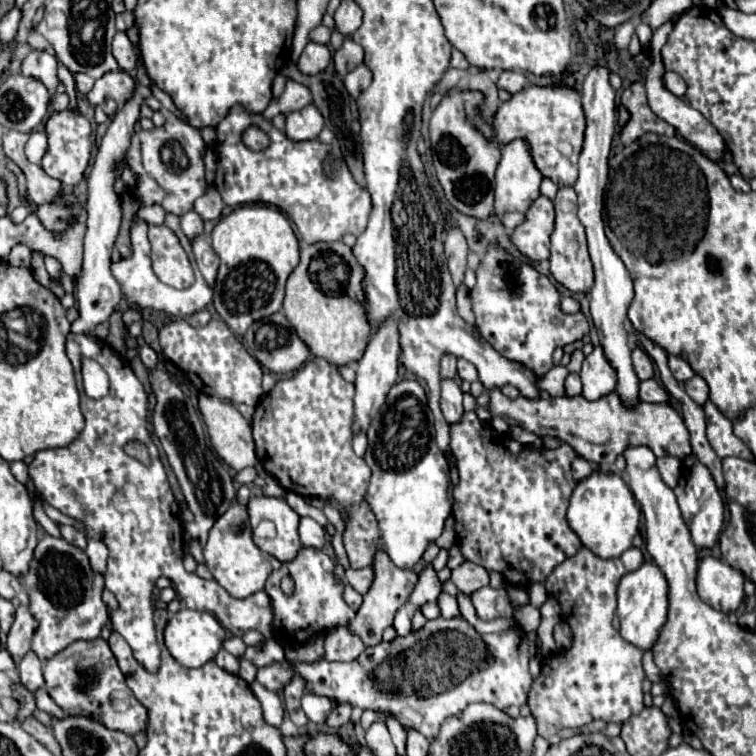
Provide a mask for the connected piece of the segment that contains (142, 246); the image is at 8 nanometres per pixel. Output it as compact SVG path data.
M168 213L164 225L170 227L170 229L176 233L176 237L180 239L180 245L184 247L184 251L186 251L188 257L190 257L190 263L192 263L194 273L196 273L196 281L194 281L192 287L188 287L188 289L174 289L174 287L164 285L164 283L156 277L156 273L154 273L152 267L150 267L150 257L148 257L146 223L134 223L134 225L132 225L132 231L130 231L130 239L132 239L132 255L130 255L128 259L122 259L120 263L112 263L112 273L114 273L116 281L120 283L124 295L128 297L128 301L130 301L132 305L136 305L136 307L140 307L140 309L148 307L148 309L164 311L164 313L168 313L168 315L172 315L172 317L188 317L188 315L192 315L192 313L196 313L196 311L202 311L202 309L212 301L212 289L206 285L204 277L202 277L200 271L196 269L196 261L194 261L192 245L190 245L190 241L186 239L186 235L184 235L182 229L180 229L180 217Z

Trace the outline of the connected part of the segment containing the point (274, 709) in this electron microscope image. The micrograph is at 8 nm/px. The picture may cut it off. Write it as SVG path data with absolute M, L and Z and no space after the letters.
M252 681L250 683L254 695L258 697L258 701L262 703L262 711L264 711L264 719L274 725L274 727L280 727L282 723L282 717L284 717L284 707L282 707L282 701L278 697L278 693L274 691L268 691L264 685L260 685L258 681Z

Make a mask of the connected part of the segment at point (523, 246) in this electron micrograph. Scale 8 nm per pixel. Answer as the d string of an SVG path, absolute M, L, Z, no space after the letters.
M538 197L526 213L526 221L512 233L514 245L530 259L544 261L550 255L550 235L554 231L554 205Z

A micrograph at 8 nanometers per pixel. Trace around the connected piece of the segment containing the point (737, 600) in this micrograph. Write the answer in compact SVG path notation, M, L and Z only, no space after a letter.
M704 557L698 565L696 587L702 601L718 611L736 611L744 597L744 575L716 557Z

